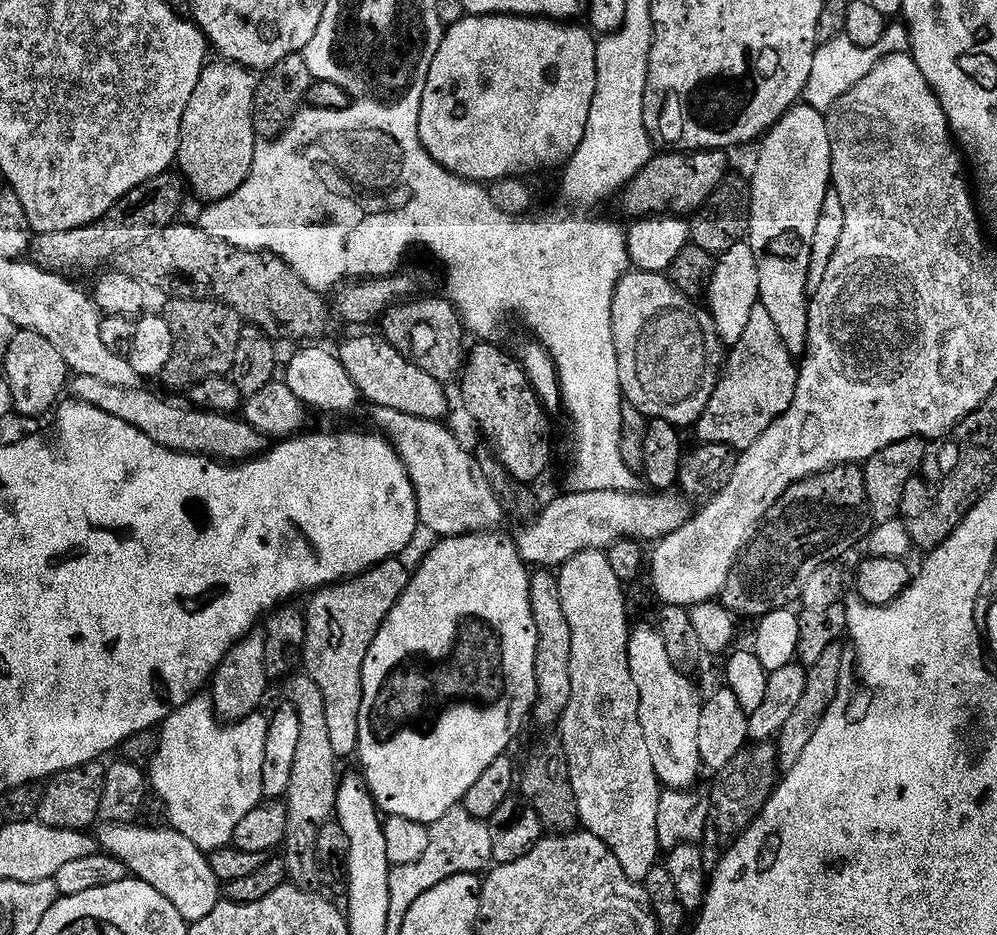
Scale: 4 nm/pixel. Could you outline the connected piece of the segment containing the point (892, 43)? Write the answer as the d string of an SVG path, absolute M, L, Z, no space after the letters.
M900 22L889 23L888 29L884 31L882 38L873 48L854 46L854 42L850 42L843 34L836 36L833 40L823 41L814 54L814 66L810 70L810 82L806 82L803 103L823 114L831 112L833 106L847 92L854 90L854 86L858 86L858 82L862 82L862 78L866 78L866 74L874 70L878 61L896 52L908 52L909 48L908 29Z

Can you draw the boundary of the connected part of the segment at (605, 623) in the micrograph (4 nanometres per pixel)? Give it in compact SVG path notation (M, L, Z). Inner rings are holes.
M593 550L591 552L579 552L570 562L566 562L558 572L560 577L560 593L562 594L562 610L566 610L566 622L570 622L572 631L572 649L570 650L570 678L572 679L572 693L570 702L566 706L563 716L558 725L558 739L564 746L566 762L570 770L570 782L574 786L574 794L578 802L578 814L583 831L596 835L609 847L614 856L618 858L618 863L625 871L626 878L631 882L642 882L650 870L658 867L659 856L662 856L662 849L658 842L658 802L662 785L656 776L654 762L650 762L650 749L646 746L646 738L642 738L642 722L638 714L638 686L630 674L630 662L628 661L628 638L630 635L630 617L628 614L628 602L625 589L622 587L619 578L614 575L614 570L610 566L607 555L603 551Z

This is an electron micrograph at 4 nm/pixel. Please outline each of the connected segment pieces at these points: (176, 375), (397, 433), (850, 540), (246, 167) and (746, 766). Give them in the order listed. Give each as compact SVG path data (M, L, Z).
M172 298L167 303L168 309L163 309L162 315L170 322L170 330L174 334L174 352L170 354L170 362L160 377L161 383L170 390L186 392L212 377L227 377L234 366L242 329L239 314L227 304L219 304L217 300Z
M373 407L371 411L375 431L392 445L408 471L416 491L419 523L434 530L439 538L499 529L500 519L505 519L506 513L498 498L494 498L490 482L486 482L482 470L478 470L475 455L456 441L450 429L443 428L445 425L439 420L402 414L402 410Z
M842 464L839 468L831 468L819 472L817 476L806 478L790 486L790 490L786 490L786 494L782 494L778 502L774 502L764 523L748 541L748 547L741 552L739 560L733 566L726 586L720 591L719 603L740 618L751 612L758 612L763 617L772 611L787 609L799 601L810 574L814 574L820 564L837 563L841 559L839 556L846 555L859 540L861 543L862 538L867 537L873 527L868 514L863 467Z
M231 62L209 63L194 94L190 106L182 114L180 145L176 155L178 172L187 187L203 202L230 198L246 182L254 166L257 138L252 121L252 107L257 77L241 64Z
M760 742L737 754L717 771L712 790L708 792L707 826L701 840L703 866L712 873L720 865L732 841L740 836L759 814L775 791L778 782L776 747L770 742Z

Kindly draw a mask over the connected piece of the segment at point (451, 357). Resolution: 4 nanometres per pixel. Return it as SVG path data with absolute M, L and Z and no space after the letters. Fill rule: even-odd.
M412 298L407 302L395 304L389 312L384 313L383 339L387 340L402 358L414 362L418 370L426 370L430 378L434 378L439 384L448 386L452 380L463 373L466 359L466 344L464 348L464 336L466 329L463 320L455 306L447 298L440 300L420 300Z

